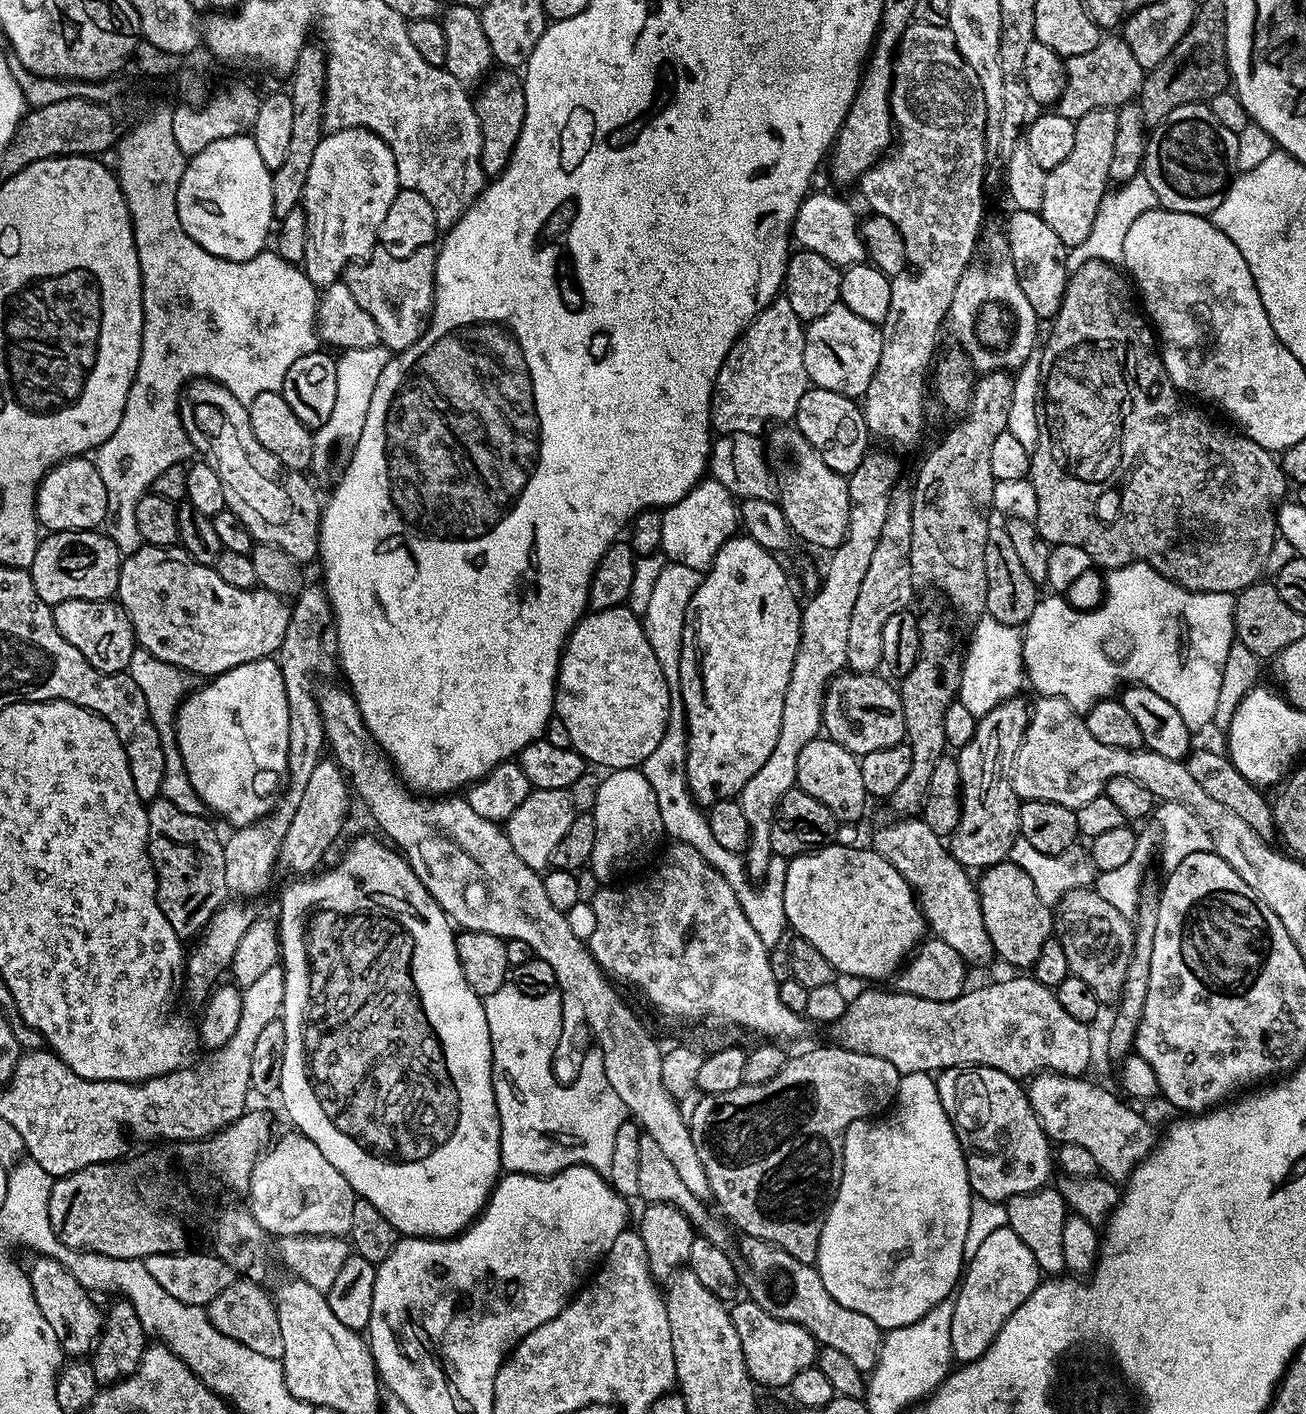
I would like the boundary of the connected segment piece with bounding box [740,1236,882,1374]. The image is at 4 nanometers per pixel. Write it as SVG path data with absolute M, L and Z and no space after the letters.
M744 1236L741 1241L740 1252L748 1267L747 1295L750 1299L762 1306L766 1314L774 1314L774 1318L782 1318L805 1328L816 1339L817 1345L846 1354L846 1358L851 1358L860 1372L871 1373L879 1360L881 1328L866 1318L866 1314L858 1314L858 1310L850 1310L850 1306L842 1306L842 1302L835 1300L813 1265L798 1262L798 1258L786 1254L786 1250L776 1244L753 1236Z

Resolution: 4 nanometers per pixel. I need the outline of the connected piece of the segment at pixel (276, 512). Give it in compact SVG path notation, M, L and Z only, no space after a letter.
M189 380L180 398L180 421L198 456L200 452L199 459L208 464L210 470L214 470L214 474L218 474L218 479L222 481L226 508L241 519L253 541L290 554L290 558L294 558L302 566L307 565L307 560L315 561L320 550L322 500L316 497L305 473L282 466L282 462L278 462L278 458L274 458L274 454L270 454L270 450L266 450L266 446L262 446L262 442L254 438L247 403L241 397L230 394L230 390L226 390L226 386L216 380Z

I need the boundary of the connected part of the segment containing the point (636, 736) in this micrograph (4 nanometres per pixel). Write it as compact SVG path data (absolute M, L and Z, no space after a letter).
M627 606L601 612L589 611L581 616L560 655L554 709L555 719L566 726L576 752L582 754L589 765L639 769L658 747L658 742L662 742L669 714L670 690L666 686L662 666L658 666L658 658L654 658L654 650L650 650L650 642L646 642L641 617Z

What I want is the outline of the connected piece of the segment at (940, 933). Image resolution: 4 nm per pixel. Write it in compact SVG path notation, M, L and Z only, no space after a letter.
M896 818L893 824L884 824L872 836L871 847L916 893L917 901L931 935L958 950L962 958L972 966L988 964L994 960L990 934L983 921L980 893L970 877L969 869L961 865L949 852L949 845L941 836L926 826L923 818Z

